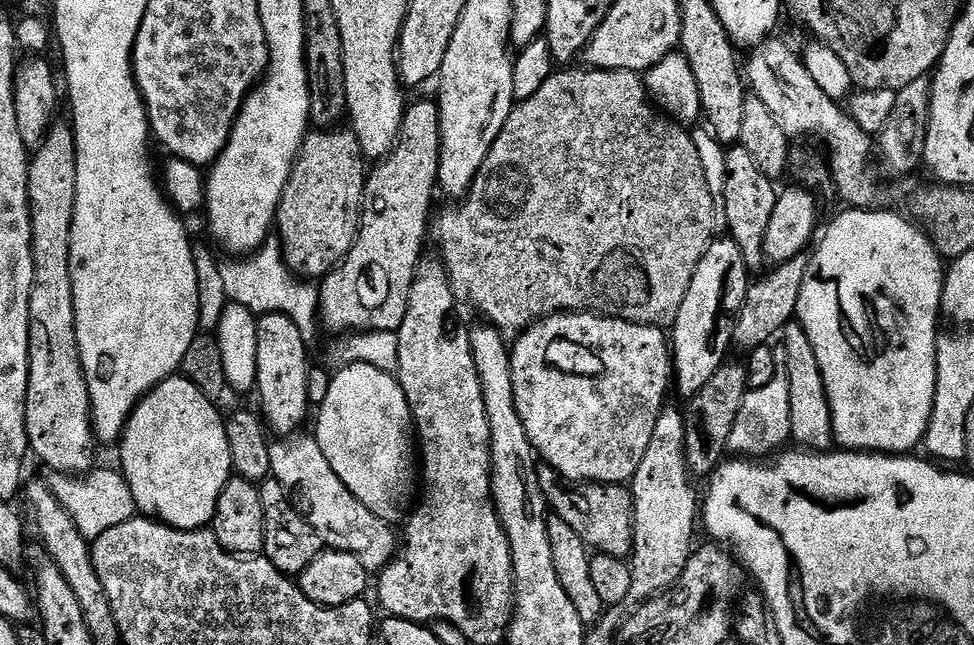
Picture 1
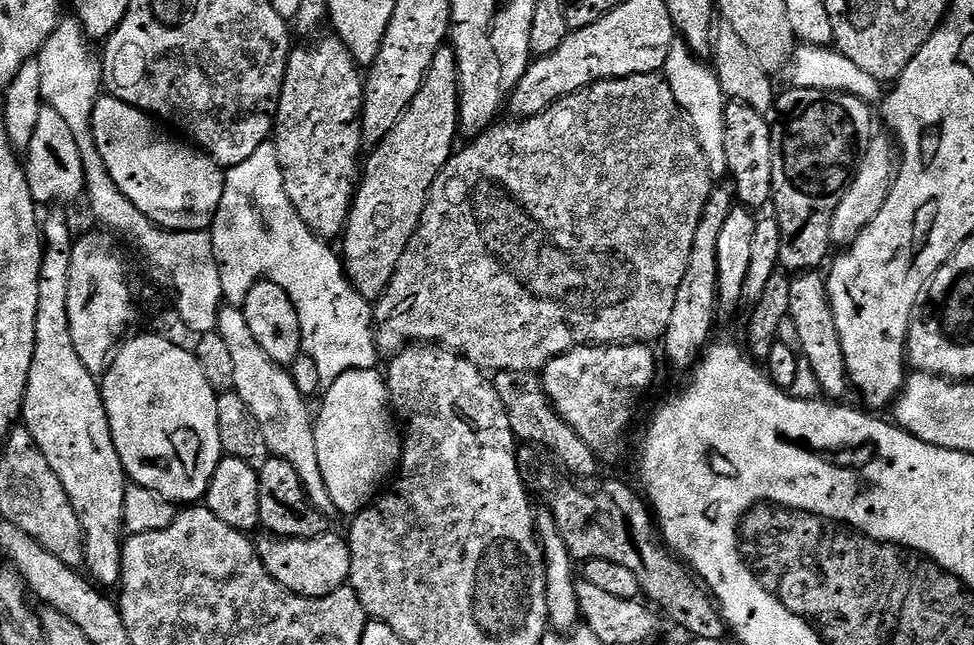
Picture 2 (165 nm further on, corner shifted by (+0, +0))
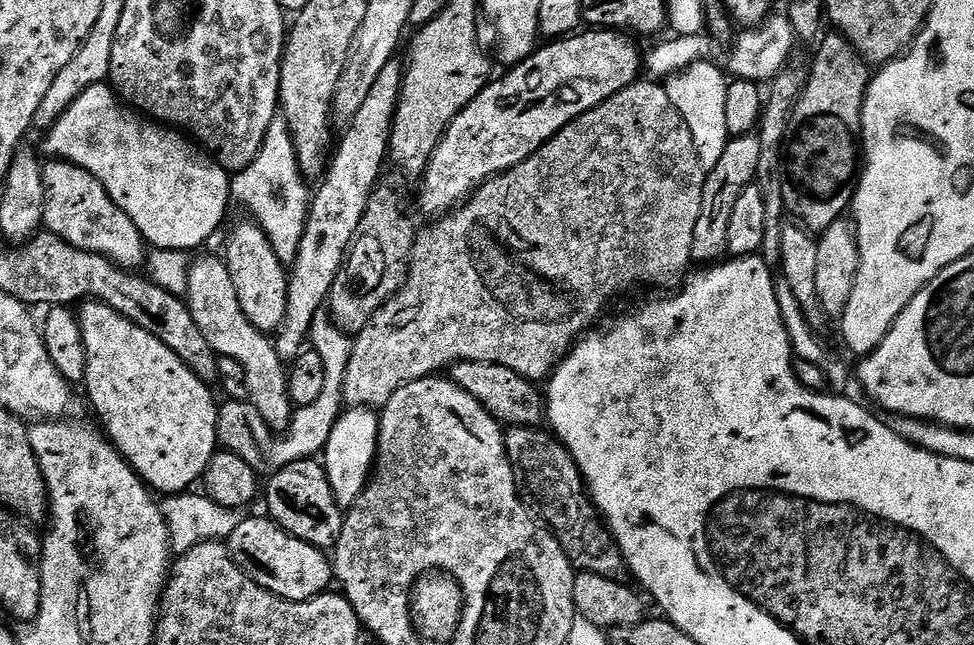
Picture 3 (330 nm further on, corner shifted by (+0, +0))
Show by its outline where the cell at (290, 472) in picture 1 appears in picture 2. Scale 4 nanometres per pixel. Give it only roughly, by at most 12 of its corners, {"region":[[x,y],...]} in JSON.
{"region":[[243,311],[215,331],[234,390],[269,453],[294,466],[317,512],[336,507],[318,466],[314,416],[291,373],[254,342]]}

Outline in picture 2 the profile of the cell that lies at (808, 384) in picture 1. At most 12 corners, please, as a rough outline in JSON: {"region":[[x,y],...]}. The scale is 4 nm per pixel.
{"region":[[823,275],[791,281],[788,319],[799,355],[829,401],[850,366]]}

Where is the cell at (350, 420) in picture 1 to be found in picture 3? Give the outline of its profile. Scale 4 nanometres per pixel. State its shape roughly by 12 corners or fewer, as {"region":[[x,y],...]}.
{"region":[[341,411],[322,453],[334,498],[351,508],[376,463],[380,417]]}

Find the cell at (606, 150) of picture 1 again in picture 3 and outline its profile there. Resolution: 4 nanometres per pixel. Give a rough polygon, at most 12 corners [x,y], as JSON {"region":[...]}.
{"region":[[637,79],[416,236],[349,405],[543,381],[693,263],[706,170]]}

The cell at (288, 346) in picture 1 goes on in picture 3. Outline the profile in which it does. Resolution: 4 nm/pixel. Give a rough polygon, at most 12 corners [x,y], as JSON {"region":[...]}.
{"region":[[259,224],[233,226],[222,259],[259,332],[286,318],[289,273]]}

